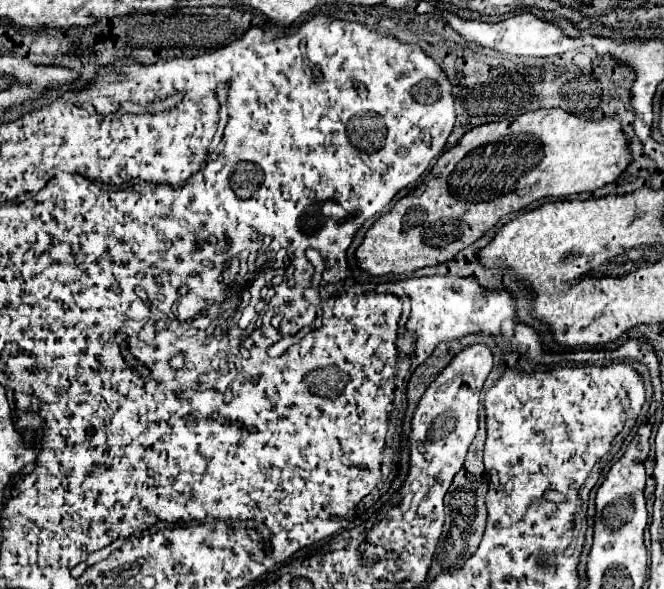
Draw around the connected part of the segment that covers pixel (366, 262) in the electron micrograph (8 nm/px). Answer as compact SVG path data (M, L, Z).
M539 108L515 116L513 120L487 122L469 130L461 142L443 152L435 168L427 174L423 184L403 196L391 212L383 214L367 232L363 244L357 250L357 262L361 270L381 274L405 274L425 266L443 264L453 260L455 254L475 240L483 238L503 216L527 208L541 198L567 198L579 192L591 192L619 178L631 164L629 140L625 138L619 120L615 118L579 118L561 108Z

